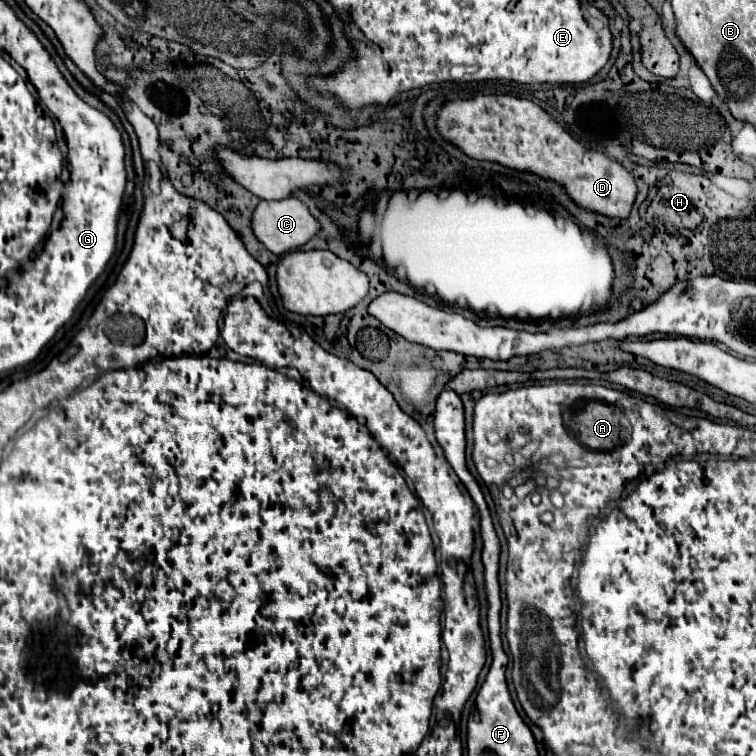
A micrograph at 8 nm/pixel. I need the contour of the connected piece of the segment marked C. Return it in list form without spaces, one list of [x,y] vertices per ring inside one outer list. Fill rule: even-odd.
[[[287,197],[281,201],[261,201],[253,211],[251,229],[253,229],[255,237],[267,247],[267,251],[271,251],[273,255],[283,255],[283,253],[307,243],[319,231],[319,223],[309,213],[307,205],[303,205],[295,197]]]

